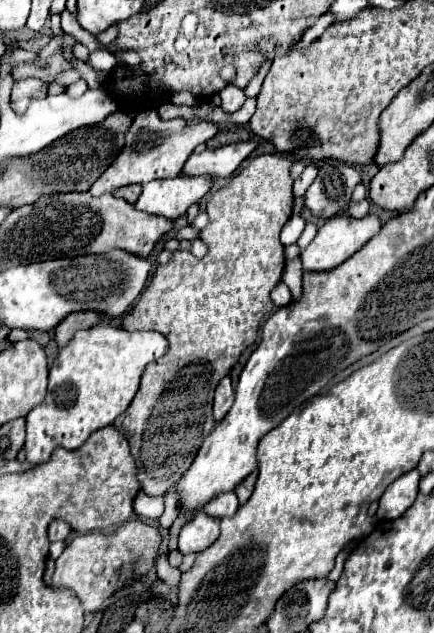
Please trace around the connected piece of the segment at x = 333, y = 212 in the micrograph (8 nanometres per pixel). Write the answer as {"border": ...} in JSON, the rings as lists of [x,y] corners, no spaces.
{"border":[[[323,160],[315,182],[305,194],[305,206],[317,218],[347,214],[347,200],[353,188],[361,182],[361,174],[339,160]]]}

